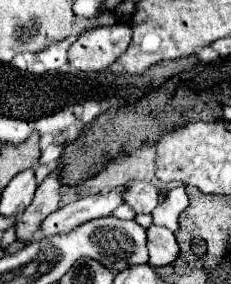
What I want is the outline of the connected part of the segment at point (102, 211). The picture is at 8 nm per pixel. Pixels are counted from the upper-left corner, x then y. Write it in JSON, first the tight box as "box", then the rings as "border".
{"box":[37,187,121,239],"border":[[[121,187],[105,195],[87,195],[75,203],[69,203],[53,211],[53,215],[49,215],[45,223],[41,223],[41,231],[37,233],[37,239],[49,237],[49,235],[61,235],[61,233],[65,235],[73,231],[73,227],[79,227],[89,219],[109,217],[119,205],[121,205]]]}

